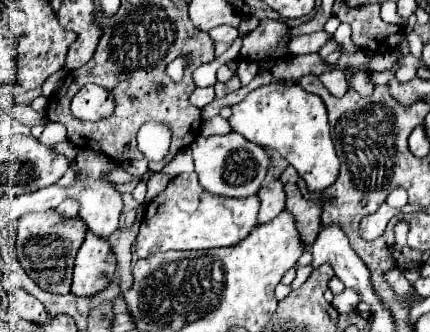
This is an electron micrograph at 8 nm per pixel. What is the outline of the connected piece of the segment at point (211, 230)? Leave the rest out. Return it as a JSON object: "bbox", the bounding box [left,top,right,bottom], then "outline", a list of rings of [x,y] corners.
{"bbox":[134,173,260,259],"outline":[[[182,173],[174,177],[170,185],[146,207],[134,247],[140,259],[146,259],[156,251],[230,247],[248,237],[248,233],[256,227],[258,209],[260,199],[256,195],[244,199],[212,195],[200,187],[196,173]]]}

